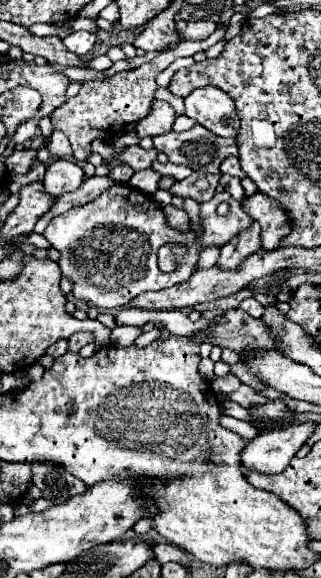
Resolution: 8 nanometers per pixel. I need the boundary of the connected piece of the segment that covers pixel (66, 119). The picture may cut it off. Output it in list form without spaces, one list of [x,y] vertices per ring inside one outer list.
[[[217,27],[217,31],[213,35],[209,35],[205,41],[183,41],[179,47],[163,51],[159,57],[155,57],[149,63],[143,63],[137,69],[119,71],[119,73],[115,73],[113,77],[109,77],[105,81],[85,81],[81,85],[81,91],[75,97],[67,99],[61,107],[57,107],[51,113],[53,127],[63,131],[69,137],[75,159],[87,161],[87,155],[91,153],[89,145],[91,145],[93,139],[103,139],[105,141],[108,139],[111,141],[116,137],[115,134],[123,131],[123,125],[139,121],[149,113],[151,103],[155,99],[155,89],[157,89],[155,77],[157,77],[157,73],[167,69],[177,57],[189,57],[189,55],[195,55],[197,51],[209,49],[211,45],[221,41],[223,35],[225,35],[225,31]]]

